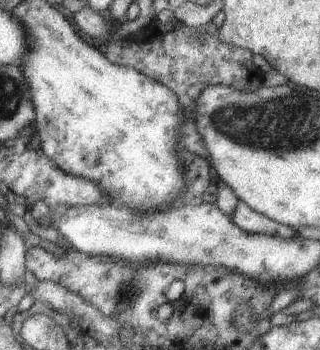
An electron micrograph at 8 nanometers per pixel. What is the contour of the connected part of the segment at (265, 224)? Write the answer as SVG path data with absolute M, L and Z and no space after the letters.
M243 201L238 202L238 205L236 205L231 213L231 218L240 229L248 233L258 232L281 238L300 236L294 228L258 213Z

